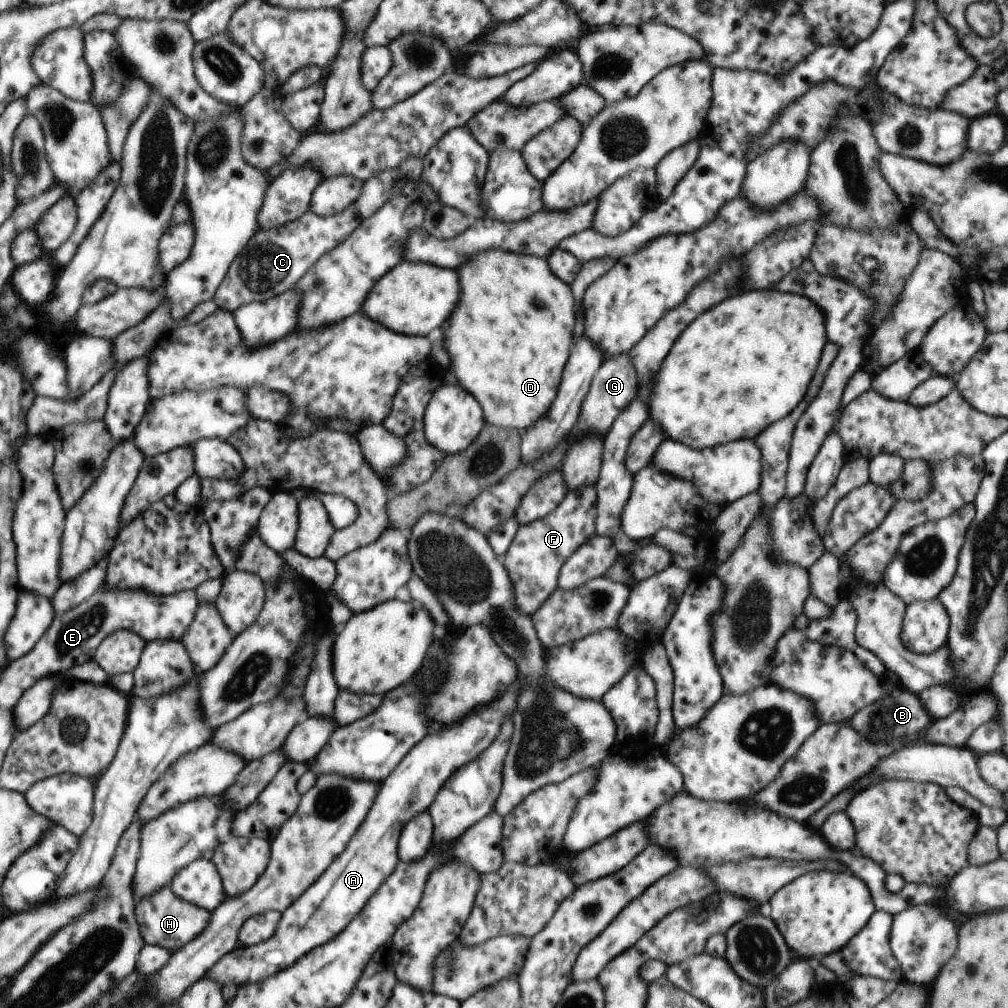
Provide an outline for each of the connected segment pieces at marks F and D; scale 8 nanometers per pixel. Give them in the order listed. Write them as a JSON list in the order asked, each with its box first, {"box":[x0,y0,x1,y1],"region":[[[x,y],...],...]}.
[{"box":[502,486,597,614],"region":[[[586,486],[578,490],[567,491],[564,500],[550,514],[528,525],[519,525],[518,532],[508,546],[502,559],[508,572],[508,578],[514,586],[514,608],[518,614],[532,614],[555,591],[558,585],[558,574],[564,562],[580,547],[588,543],[595,535],[597,516],[596,486]]]},{"box":[444,250,576,430],"region":[[[486,250],[482,256],[460,266],[458,274],[460,302],[444,330],[450,369],[454,371],[459,386],[468,390],[480,404],[486,425],[496,426],[498,430],[528,430],[548,414],[570,354],[576,324],[570,285],[554,276],[546,258],[504,250]]]}]

